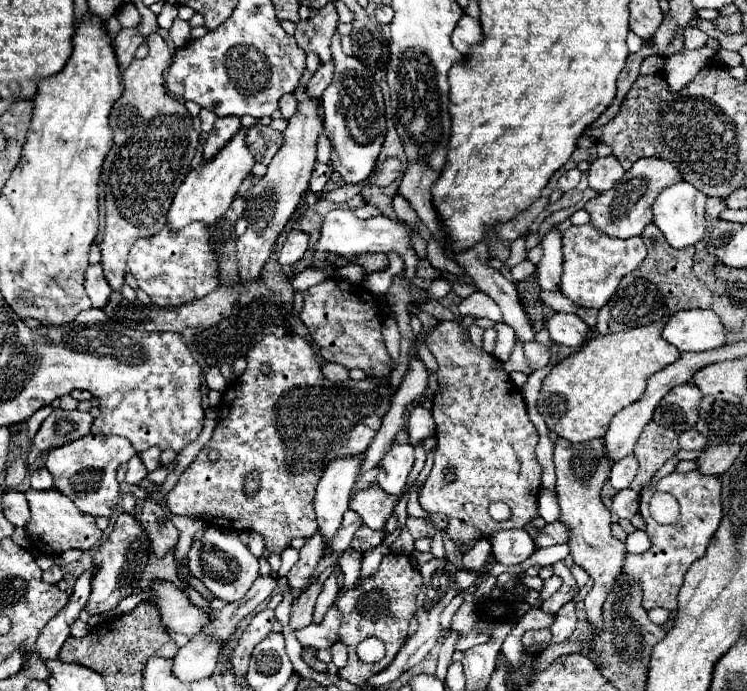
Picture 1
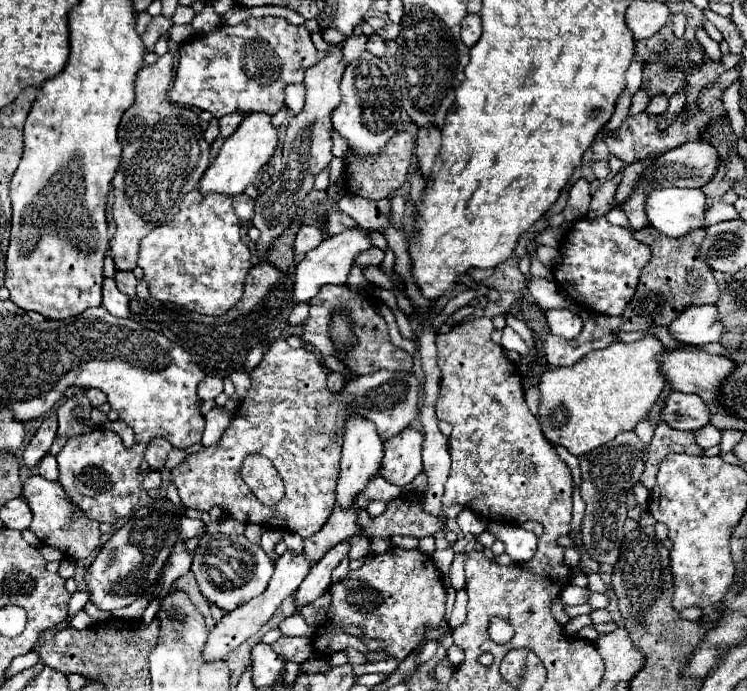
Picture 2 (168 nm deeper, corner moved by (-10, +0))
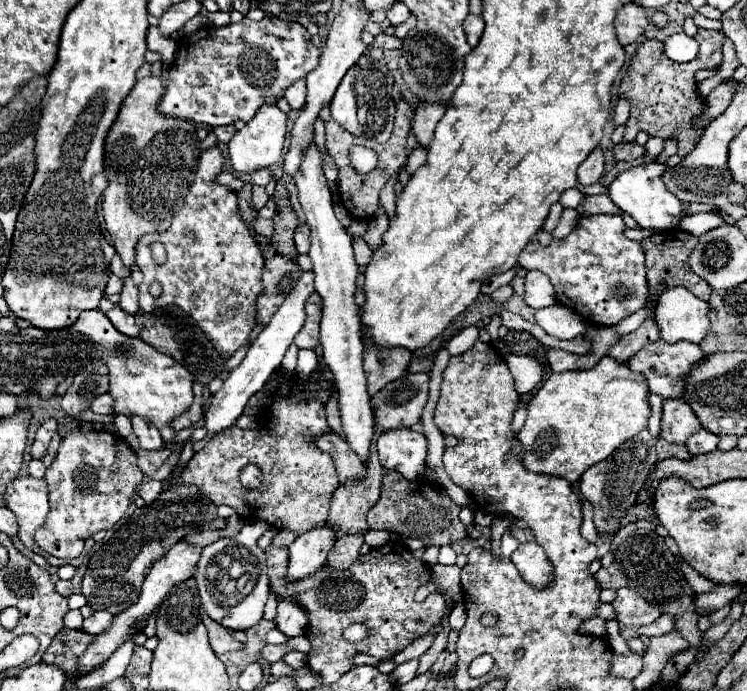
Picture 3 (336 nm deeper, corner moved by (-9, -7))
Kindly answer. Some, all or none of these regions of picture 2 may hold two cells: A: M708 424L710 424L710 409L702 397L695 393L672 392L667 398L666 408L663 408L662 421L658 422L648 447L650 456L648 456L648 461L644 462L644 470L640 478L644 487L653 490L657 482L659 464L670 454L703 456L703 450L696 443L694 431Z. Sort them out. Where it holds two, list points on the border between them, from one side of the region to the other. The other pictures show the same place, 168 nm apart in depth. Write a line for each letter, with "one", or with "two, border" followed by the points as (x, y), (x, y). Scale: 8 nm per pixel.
A: two, border (662, 420), (673, 428), (693, 431)

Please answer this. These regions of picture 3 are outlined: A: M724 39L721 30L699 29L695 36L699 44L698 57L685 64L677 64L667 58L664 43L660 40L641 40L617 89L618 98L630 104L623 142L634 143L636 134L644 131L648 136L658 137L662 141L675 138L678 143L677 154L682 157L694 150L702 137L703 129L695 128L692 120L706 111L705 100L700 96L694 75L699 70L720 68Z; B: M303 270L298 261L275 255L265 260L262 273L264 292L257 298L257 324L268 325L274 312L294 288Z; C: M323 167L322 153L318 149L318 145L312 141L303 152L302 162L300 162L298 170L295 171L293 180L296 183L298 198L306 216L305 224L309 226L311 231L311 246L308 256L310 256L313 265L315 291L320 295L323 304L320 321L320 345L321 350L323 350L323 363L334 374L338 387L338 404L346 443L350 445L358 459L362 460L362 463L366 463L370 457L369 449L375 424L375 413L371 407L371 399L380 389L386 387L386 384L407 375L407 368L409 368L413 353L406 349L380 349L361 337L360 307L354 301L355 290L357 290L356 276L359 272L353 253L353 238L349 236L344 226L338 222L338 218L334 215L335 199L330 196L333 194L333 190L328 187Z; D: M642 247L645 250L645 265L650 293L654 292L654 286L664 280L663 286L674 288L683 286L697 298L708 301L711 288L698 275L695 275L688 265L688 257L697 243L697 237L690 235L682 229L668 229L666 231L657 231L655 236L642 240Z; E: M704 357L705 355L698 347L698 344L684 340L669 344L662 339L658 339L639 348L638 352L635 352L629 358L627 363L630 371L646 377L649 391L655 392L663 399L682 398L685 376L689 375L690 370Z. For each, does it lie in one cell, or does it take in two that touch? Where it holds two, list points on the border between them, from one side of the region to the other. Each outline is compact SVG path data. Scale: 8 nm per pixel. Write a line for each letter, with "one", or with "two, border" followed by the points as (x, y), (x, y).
A: one
B: one
C: two, border (364, 340), (362, 369), (366, 380), (367, 396), (370, 399)
D: one
E: one

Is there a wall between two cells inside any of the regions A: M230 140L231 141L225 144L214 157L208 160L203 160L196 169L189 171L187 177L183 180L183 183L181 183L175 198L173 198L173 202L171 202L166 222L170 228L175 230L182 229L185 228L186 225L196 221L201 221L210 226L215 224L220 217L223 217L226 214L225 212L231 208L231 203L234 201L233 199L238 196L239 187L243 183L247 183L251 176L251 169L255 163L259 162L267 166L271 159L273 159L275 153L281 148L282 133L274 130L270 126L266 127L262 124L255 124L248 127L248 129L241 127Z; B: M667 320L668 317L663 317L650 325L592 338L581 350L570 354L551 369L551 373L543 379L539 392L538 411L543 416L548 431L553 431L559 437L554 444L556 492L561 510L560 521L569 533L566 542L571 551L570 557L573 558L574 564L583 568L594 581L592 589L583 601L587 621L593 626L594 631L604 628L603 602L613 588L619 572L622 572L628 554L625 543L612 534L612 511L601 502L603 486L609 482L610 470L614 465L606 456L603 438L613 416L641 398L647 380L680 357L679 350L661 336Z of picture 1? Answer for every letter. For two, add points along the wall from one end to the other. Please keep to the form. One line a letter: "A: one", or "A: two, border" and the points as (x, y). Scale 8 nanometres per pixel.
A: two, border (248, 129), (245, 134), (245, 144), (256, 161)
B: two, border (559, 438), (572, 442), (580, 442), (598, 437), (602, 439)

